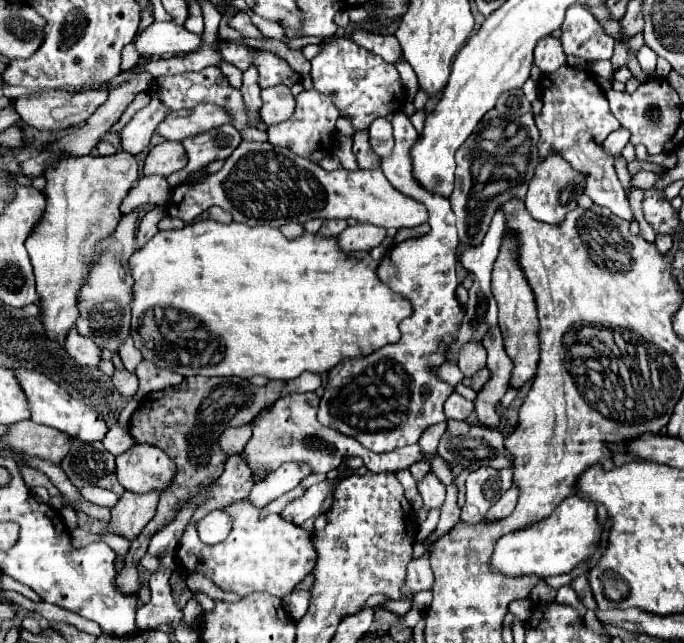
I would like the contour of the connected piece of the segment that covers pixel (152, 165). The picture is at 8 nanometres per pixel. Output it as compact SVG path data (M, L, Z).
M163 142L157 144L145 158L145 168L143 174L159 174L159 176L171 176L173 172L181 170L187 166L183 146L179 142Z

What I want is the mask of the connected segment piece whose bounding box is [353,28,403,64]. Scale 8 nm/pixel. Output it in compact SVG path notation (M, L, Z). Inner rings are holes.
M357 28L353 32L353 40L359 46L367 48L369 52L381 56L389 64L397 64L397 62L403 60L401 46L399 46L399 42L397 42L397 38L393 34L379 34L379 32L367 32L367 30Z

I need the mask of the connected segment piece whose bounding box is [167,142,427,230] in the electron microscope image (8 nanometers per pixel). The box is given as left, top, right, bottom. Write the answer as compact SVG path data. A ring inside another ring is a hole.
M241 142L237 150L225 160L225 166L209 178L195 184L181 184L173 188L167 206L169 216L191 222L211 206L221 206L233 214L235 222L249 226L267 224L281 228L283 224L305 224L309 218L355 218L357 222L371 222L383 228L415 228L427 222L427 208L407 198L387 182L379 168L375 170L323 170L307 158L291 154L287 148L269 142Z

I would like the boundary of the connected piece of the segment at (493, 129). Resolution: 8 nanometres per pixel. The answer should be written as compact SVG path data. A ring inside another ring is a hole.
M489 110L467 142L457 150L455 190L449 198L457 216L459 242L463 246L479 246L483 242L495 210L509 198L525 198L527 184L533 178L533 170L539 164L537 154L539 130L535 122L507 122L497 110Z

